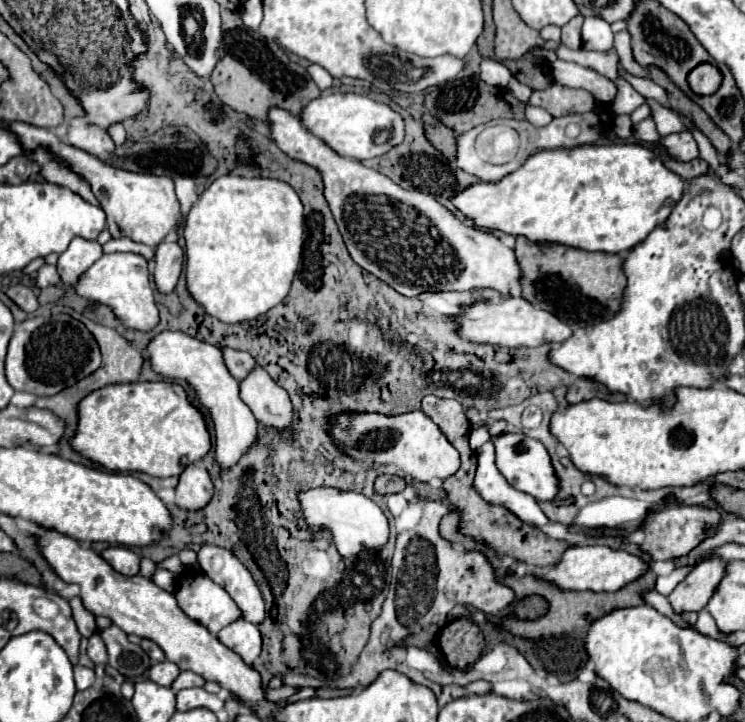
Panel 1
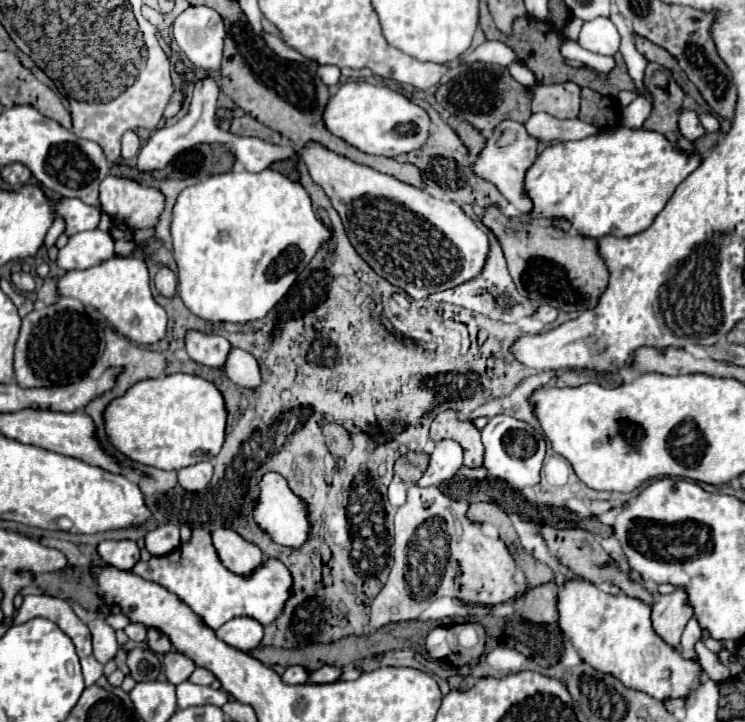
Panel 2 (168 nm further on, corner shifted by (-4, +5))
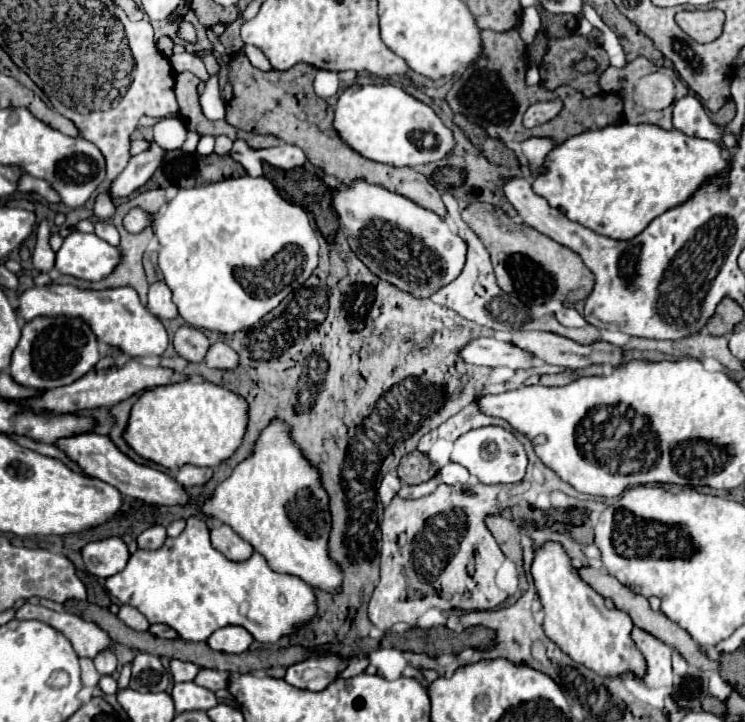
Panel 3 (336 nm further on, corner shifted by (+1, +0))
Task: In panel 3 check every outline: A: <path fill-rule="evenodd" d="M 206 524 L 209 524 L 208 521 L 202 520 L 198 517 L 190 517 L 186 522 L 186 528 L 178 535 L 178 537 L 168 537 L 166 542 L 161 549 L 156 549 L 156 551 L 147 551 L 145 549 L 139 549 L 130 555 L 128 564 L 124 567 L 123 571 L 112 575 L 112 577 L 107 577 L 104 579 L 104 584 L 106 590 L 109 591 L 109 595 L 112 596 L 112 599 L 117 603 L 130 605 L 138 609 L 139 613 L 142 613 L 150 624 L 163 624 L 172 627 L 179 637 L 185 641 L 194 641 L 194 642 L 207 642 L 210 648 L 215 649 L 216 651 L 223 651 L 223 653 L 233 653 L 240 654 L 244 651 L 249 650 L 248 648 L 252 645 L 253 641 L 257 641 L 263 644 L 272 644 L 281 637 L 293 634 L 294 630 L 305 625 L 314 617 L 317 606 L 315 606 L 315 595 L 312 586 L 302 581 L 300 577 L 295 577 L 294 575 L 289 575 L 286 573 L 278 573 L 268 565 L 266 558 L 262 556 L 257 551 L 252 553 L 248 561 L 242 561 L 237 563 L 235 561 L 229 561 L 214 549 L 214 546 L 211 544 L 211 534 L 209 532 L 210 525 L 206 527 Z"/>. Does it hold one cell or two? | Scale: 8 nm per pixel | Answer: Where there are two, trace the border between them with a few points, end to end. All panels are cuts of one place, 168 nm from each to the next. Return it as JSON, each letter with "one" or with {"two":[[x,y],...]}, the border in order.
{"A":{"two":[[255,640],[243,626],[228,624],[218,628],[207,641]]}}

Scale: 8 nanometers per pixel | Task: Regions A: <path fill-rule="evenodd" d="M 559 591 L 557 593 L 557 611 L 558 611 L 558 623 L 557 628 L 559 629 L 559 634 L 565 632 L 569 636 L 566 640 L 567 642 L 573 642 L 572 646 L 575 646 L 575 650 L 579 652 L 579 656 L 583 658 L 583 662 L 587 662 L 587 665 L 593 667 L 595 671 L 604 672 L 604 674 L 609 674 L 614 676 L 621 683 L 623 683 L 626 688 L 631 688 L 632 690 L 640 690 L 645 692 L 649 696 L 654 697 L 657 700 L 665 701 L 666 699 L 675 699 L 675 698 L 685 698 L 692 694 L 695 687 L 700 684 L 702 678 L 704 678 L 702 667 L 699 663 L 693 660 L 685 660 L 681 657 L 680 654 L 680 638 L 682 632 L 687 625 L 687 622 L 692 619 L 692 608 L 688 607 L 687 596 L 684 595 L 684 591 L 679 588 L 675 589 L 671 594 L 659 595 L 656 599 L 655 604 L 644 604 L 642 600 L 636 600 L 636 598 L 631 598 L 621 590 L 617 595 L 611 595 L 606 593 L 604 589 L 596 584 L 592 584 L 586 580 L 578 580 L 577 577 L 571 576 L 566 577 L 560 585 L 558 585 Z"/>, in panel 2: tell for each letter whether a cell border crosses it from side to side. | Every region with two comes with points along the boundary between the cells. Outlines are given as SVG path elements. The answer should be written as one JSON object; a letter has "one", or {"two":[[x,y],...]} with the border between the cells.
{"A":{"two":[[652,605],[650,607],[652,630],[664,643],[678,648]]}}

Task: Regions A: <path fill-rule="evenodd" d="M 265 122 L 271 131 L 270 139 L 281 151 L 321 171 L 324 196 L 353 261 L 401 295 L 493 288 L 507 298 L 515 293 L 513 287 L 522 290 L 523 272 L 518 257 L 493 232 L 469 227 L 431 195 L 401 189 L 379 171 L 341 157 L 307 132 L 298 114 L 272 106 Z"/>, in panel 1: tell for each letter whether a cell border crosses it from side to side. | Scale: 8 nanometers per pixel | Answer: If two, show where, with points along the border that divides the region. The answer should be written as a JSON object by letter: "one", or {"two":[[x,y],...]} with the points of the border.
{"A":"one"}

